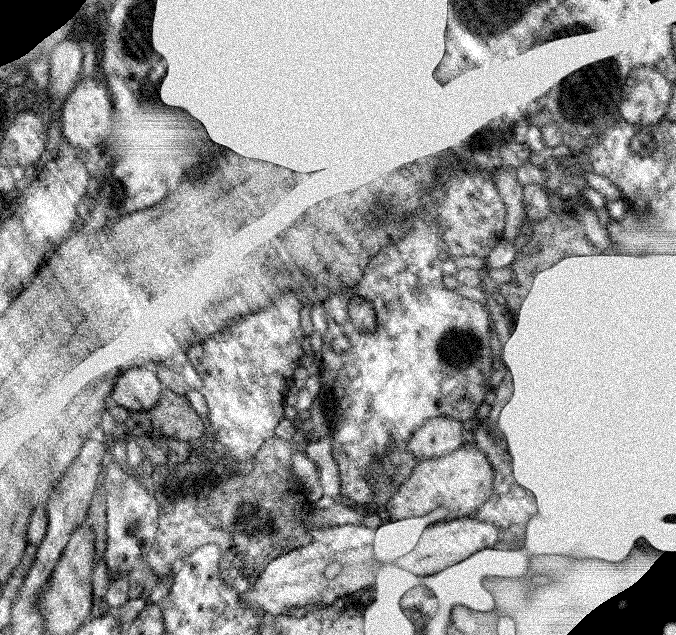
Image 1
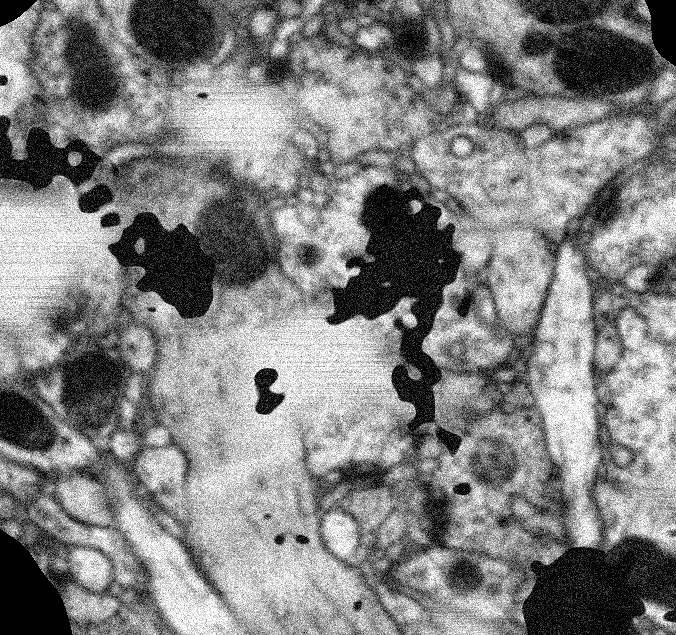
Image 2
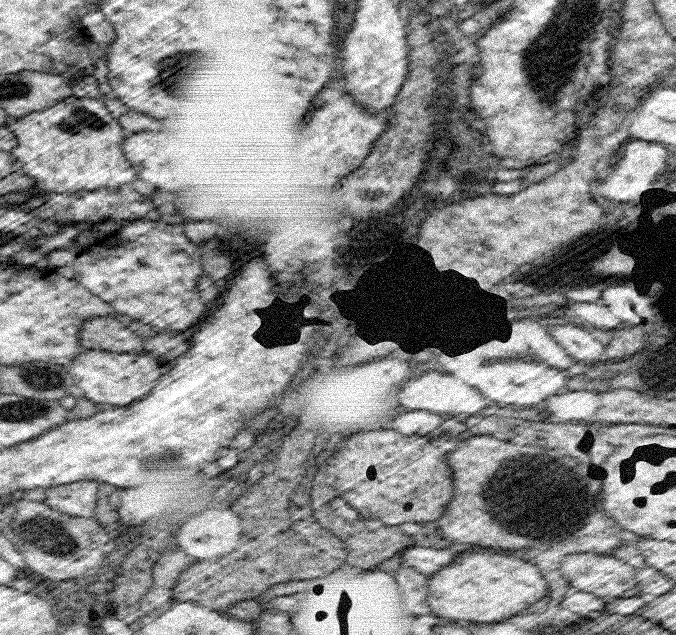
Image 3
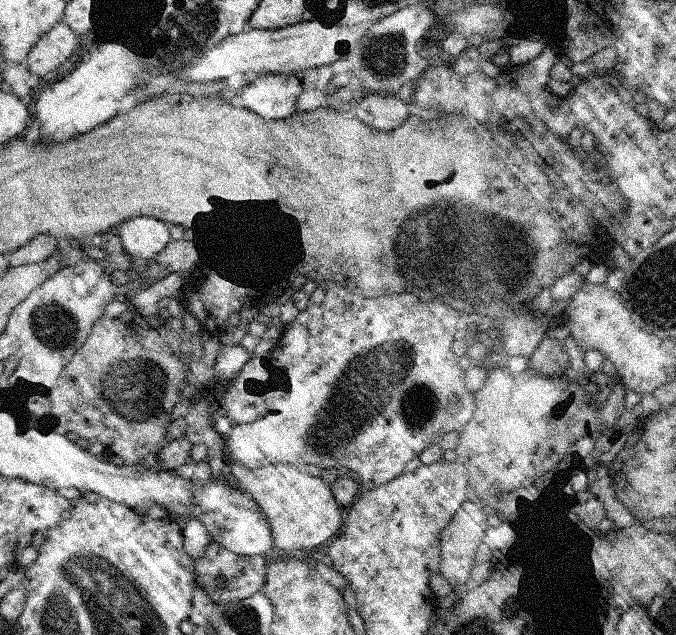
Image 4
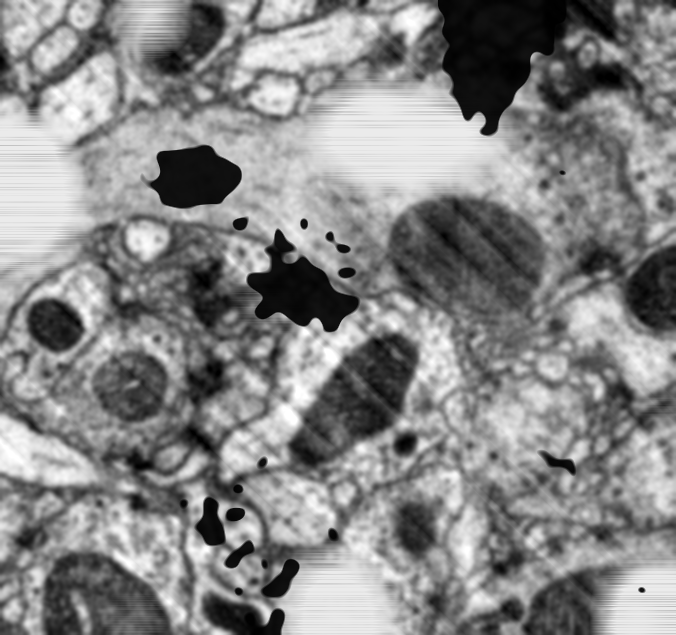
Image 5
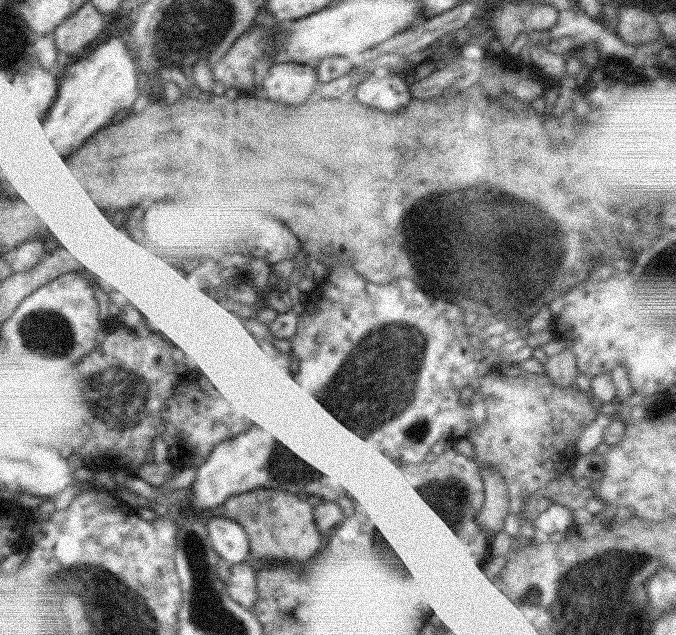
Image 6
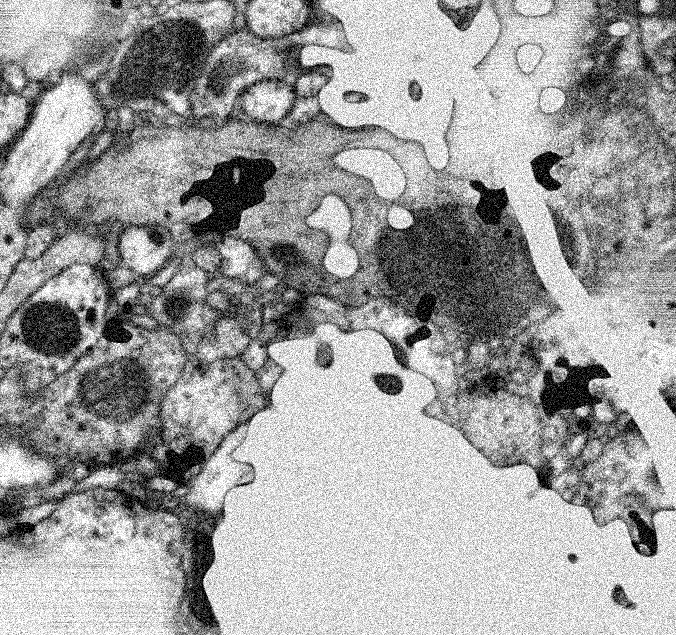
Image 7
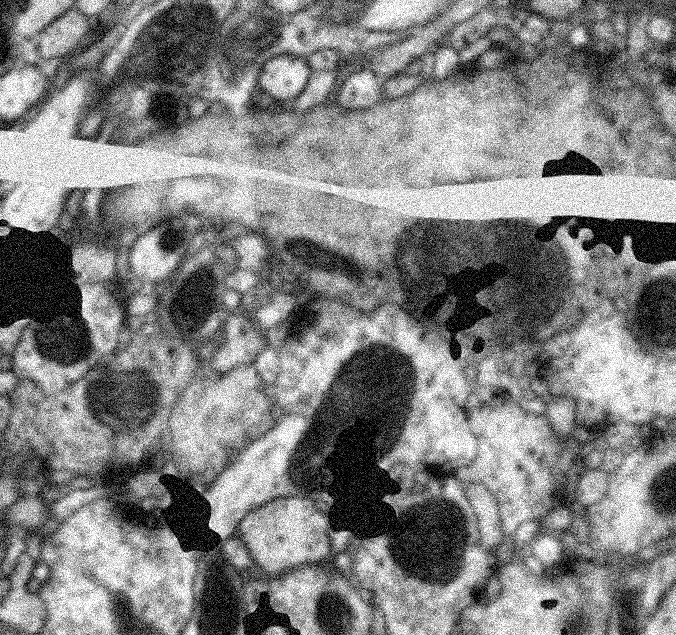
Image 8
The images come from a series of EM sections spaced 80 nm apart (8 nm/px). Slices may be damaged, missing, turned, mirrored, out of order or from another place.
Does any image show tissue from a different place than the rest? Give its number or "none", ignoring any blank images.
3

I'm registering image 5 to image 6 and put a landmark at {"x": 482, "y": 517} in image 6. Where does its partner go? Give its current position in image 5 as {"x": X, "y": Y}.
{"x": 464, "y": 534}

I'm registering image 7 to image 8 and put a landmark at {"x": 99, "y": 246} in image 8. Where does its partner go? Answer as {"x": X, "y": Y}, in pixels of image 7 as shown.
{"x": 92, "y": 227}

